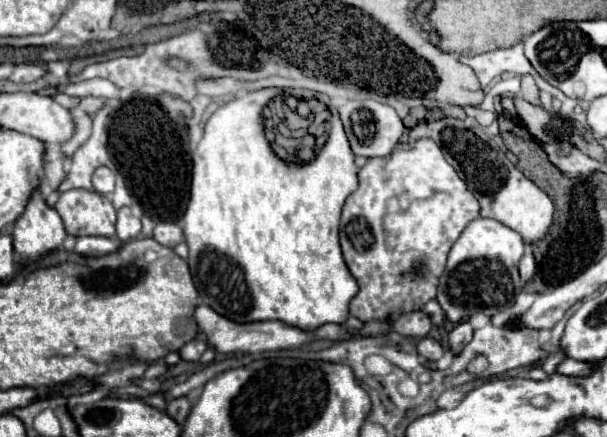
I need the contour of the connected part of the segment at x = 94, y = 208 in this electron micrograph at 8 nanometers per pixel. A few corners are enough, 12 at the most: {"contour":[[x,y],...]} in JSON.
{"contour":[[93,190],[63,192],[71,236],[115,238],[117,212]]}

